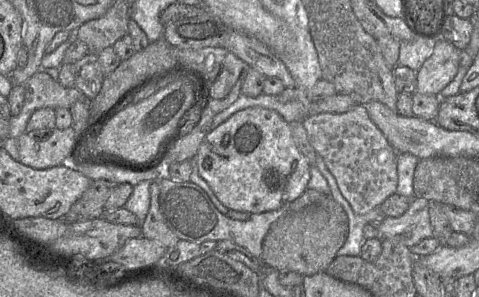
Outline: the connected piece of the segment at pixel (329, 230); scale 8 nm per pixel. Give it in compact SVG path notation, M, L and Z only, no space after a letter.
M331 195L301 211L290 212L275 221L263 240L261 261L279 272L311 276L325 272L344 245L349 232L348 216Z

